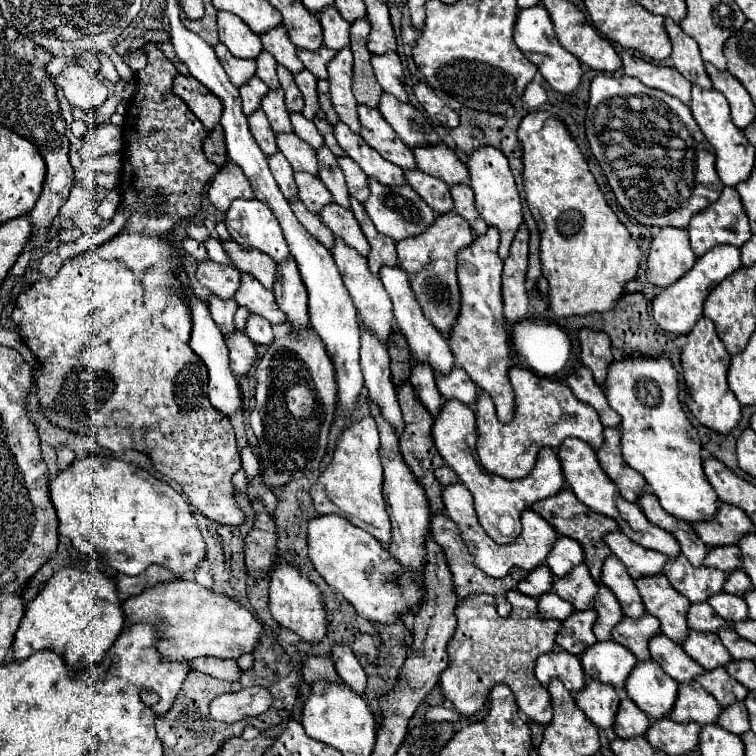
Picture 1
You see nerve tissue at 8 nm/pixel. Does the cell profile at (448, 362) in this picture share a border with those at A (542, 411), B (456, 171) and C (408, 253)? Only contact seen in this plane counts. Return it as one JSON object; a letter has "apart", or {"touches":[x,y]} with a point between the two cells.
{"A":"apart","B":"apart","C":{"touches":[419,304]}}

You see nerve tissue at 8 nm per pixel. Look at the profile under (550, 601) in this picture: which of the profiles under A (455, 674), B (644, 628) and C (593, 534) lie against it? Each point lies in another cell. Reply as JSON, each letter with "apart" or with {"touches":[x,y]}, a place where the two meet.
{"A":{"touches":[545,617]},"B":"apart","C":"apart"}

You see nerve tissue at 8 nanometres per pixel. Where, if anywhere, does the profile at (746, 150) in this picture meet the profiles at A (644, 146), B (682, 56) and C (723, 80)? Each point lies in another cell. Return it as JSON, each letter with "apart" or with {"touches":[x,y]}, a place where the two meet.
{"A":{"touches":[708,142]},"B":{"touches":[702,87]},"C":{"touches":[729,108]}}

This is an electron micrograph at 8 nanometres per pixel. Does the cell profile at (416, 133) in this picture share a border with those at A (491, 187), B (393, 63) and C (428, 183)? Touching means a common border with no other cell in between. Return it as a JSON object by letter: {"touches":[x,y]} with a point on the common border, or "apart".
{"A":"apart","B":{"touches":[395,97]},"C":"apart"}

